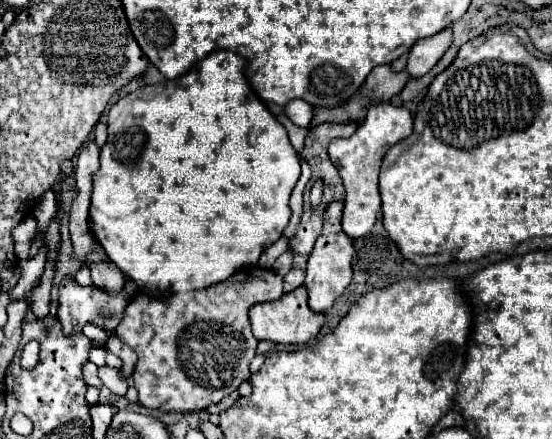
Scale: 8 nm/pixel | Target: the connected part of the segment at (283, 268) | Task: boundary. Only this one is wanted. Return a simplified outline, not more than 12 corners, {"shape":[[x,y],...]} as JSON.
{"shape":[[288,250],[275,262],[273,269],[285,276],[293,268],[293,253]]}

